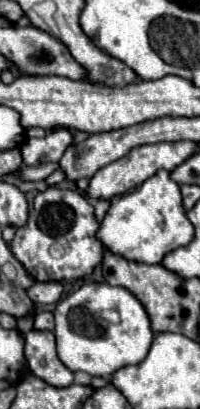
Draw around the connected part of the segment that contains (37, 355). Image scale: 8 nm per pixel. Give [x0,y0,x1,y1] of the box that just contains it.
[25,331,73,387]

